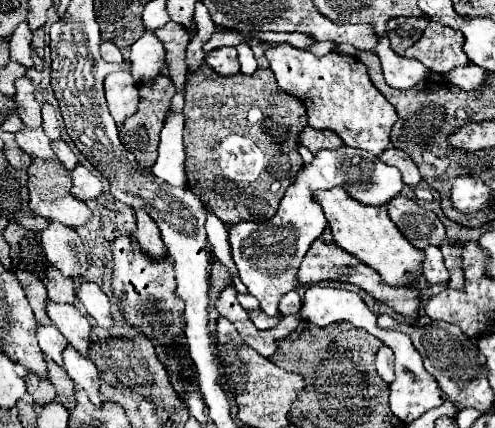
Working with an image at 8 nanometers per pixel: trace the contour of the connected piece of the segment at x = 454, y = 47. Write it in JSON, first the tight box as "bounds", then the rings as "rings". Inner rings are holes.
{"bounds":[406,22,470,74],"rings":[[[430,22],[424,36],[410,48],[406,58],[422,62],[428,70],[444,74],[452,68],[470,64],[468,56],[462,52],[462,36],[448,26],[438,26]]]}

